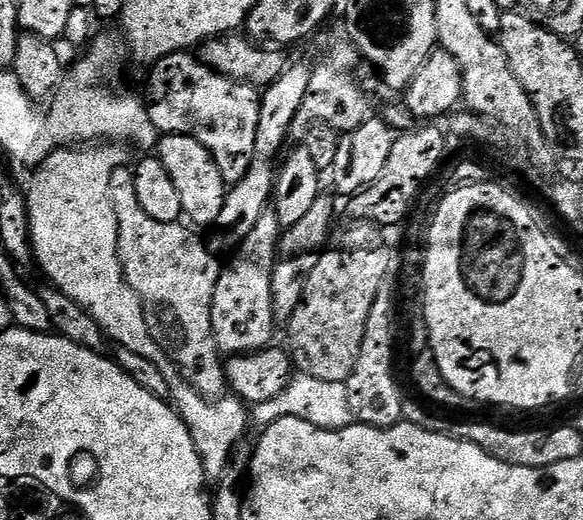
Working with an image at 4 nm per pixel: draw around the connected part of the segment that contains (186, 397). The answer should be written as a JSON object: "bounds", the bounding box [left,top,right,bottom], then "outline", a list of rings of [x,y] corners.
{"bounds":[26,143,252,479],"outline":[[[94,143],[89,147],[67,147],[55,149],[42,165],[33,170],[34,178],[30,181],[30,189],[26,193],[26,206],[30,216],[30,247],[33,260],[38,260],[42,273],[55,289],[64,291],[73,301],[80,303],[96,323],[102,325],[102,332],[115,346],[123,345],[128,351],[136,351],[136,355],[144,355],[144,359],[152,359],[160,371],[164,371],[164,379],[168,379],[170,397],[178,416],[188,427],[192,435],[192,443],[196,443],[196,451],[200,455],[202,465],[206,468],[206,476],[210,479],[221,478],[232,464],[232,454],[243,444],[242,436],[246,433],[246,424],[252,421],[248,406],[240,397],[223,395],[211,399],[195,389],[182,376],[177,365],[159,345],[152,339],[150,328],[146,322],[146,308],[142,305],[140,295],[132,291],[126,281],[122,264],[118,258],[118,224],[116,211],[112,211],[112,195],[108,195],[108,183],[112,183],[114,170],[125,166],[131,150],[122,143]]]}

